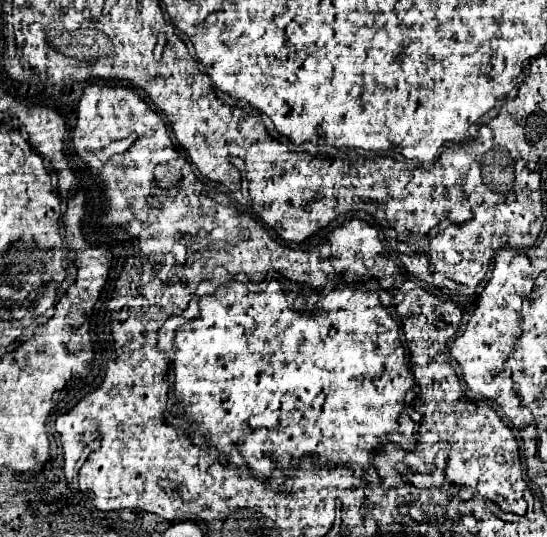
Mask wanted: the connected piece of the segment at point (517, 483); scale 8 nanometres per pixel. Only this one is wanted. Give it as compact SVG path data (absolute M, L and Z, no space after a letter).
M485 403L485 426L487 434L481 440L479 436L477 440L471 440L471 436L467 434L467 440L463 438L459 442L447 442L447 468L443 470L443 474L465 474L461 480L449 480L451 486L475 490L483 498L495 502L503 512L525 514L527 502L523 498L523 492L527 484L523 480L517 440L488 403Z

